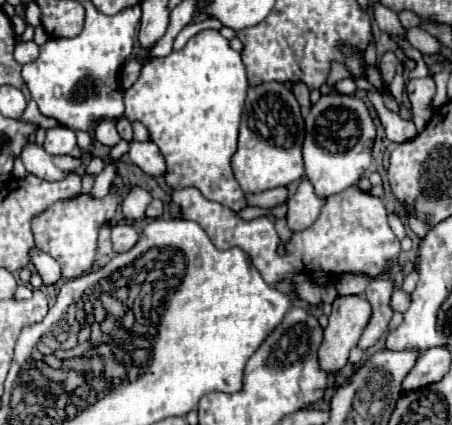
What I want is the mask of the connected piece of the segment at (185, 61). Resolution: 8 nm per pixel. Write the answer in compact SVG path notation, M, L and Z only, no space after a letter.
M215 29L199 31L191 37L181 51L173 51L167 57L153 59L141 69L139 79L125 91L125 117L129 121L139 121L149 129L149 139L157 143L165 161L167 173L165 181L171 189L197 187L207 199L221 203L223 207L231 207L233 211L241 211L247 207L243 199L243 191L233 177L231 157L237 151L237 133L241 111L247 95L247 73L241 59L231 43Z

